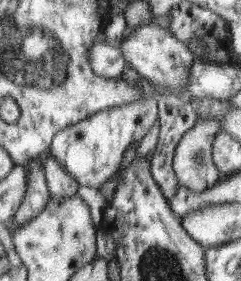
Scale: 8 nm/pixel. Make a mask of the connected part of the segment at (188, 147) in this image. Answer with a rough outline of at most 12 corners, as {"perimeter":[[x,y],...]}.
{"perimeter":[[197,116],[180,138],[173,170],[180,186],[203,192],[222,179],[212,142],[217,118]]}

